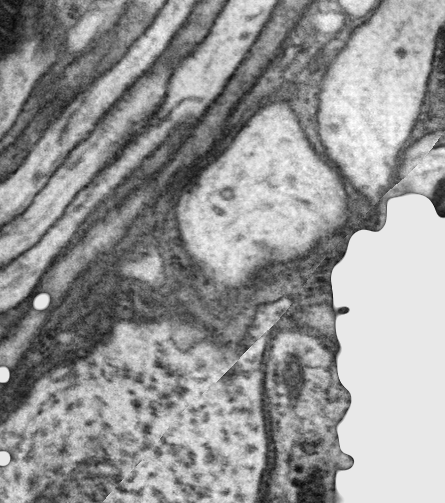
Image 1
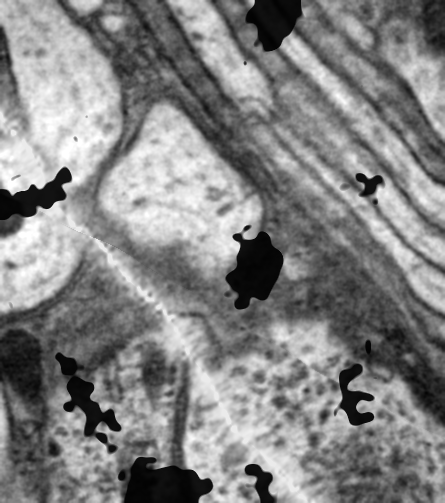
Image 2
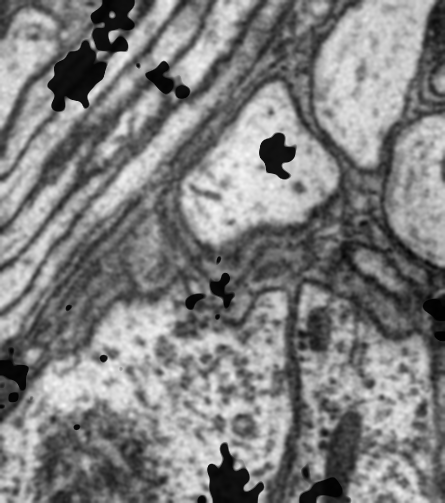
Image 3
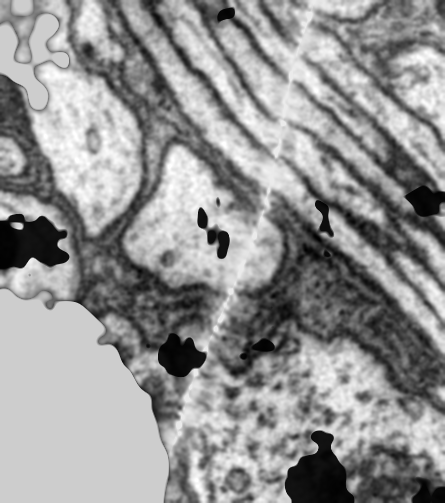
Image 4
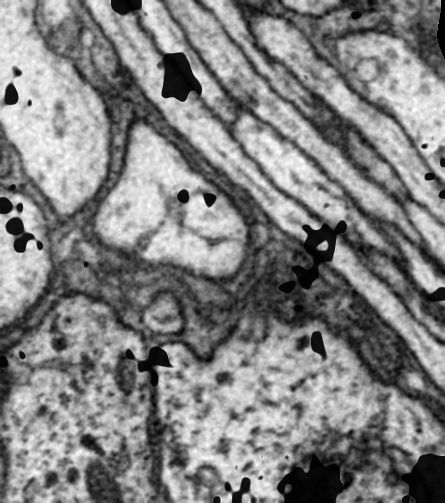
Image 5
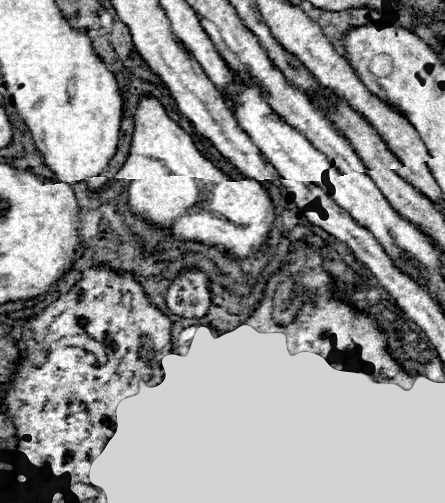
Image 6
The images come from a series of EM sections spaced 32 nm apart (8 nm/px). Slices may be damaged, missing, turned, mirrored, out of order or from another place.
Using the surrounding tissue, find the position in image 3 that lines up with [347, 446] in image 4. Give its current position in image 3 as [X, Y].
[130, 398]

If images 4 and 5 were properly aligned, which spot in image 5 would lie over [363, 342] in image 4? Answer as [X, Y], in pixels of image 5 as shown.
[330, 334]

